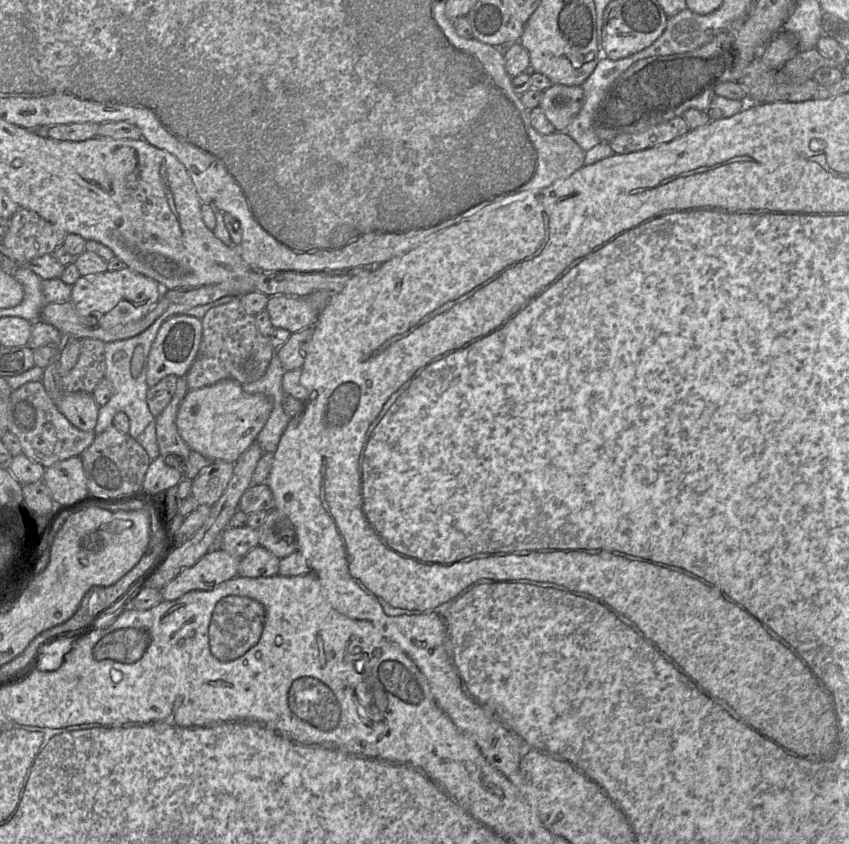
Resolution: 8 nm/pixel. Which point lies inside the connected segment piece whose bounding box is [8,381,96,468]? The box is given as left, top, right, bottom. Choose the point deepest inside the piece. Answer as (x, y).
(46, 437)

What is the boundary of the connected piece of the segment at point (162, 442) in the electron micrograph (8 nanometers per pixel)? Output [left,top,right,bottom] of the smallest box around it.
[155,376,190,474]

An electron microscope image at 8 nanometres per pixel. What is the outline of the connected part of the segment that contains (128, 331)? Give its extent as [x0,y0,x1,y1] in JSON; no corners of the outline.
[39,294,170,343]

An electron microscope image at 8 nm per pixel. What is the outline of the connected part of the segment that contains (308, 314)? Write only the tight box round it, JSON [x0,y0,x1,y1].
[266,291,332,333]

